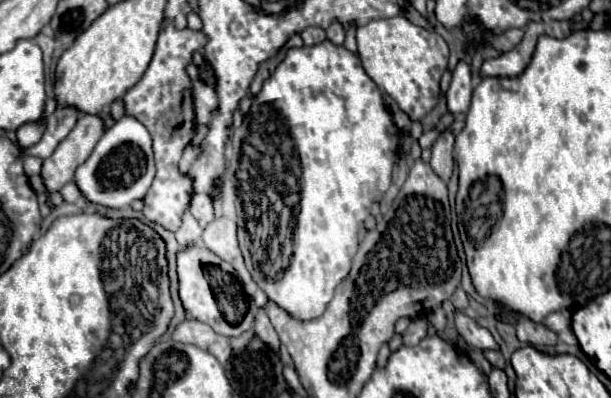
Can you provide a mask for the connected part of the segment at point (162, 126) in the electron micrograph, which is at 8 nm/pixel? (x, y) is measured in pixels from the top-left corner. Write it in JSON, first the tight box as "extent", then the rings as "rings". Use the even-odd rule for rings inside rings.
{"extent":[125,19,207,231],"rings":[[[163,19],[163,27],[159,31],[155,55],[137,85],[133,85],[125,97],[125,115],[141,121],[153,139],[155,153],[155,179],[149,193],[143,199],[143,215],[165,227],[167,231],[177,231],[181,227],[181,215],[189,207],[193,195],[193,183],[187,175],[179,171],[179,159],[183,149],[189,145],[195,129],[195,107],[193,107],[193,85],[187,75],[187,65],[191,65],[193,53],[201,51],[207,43],[207,35],[203,31],[193,31],[189,27],[177,29],[169,19]]]}

